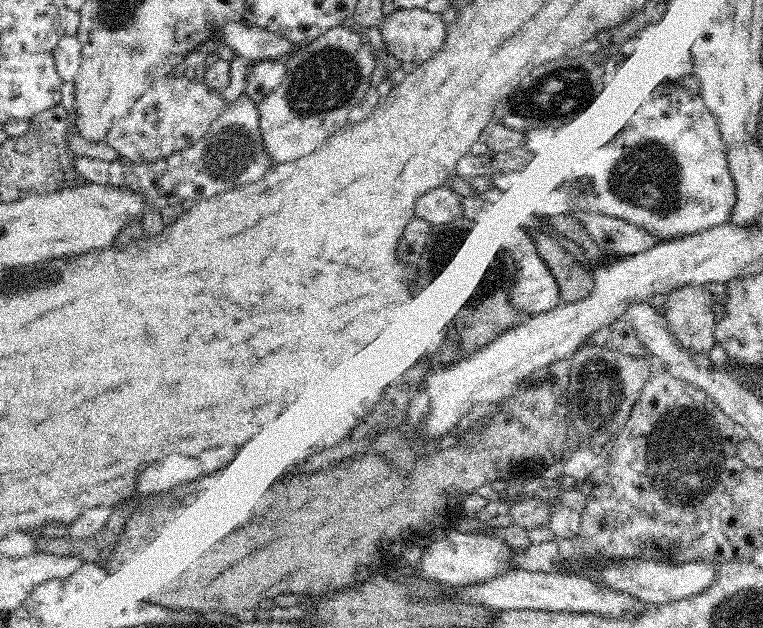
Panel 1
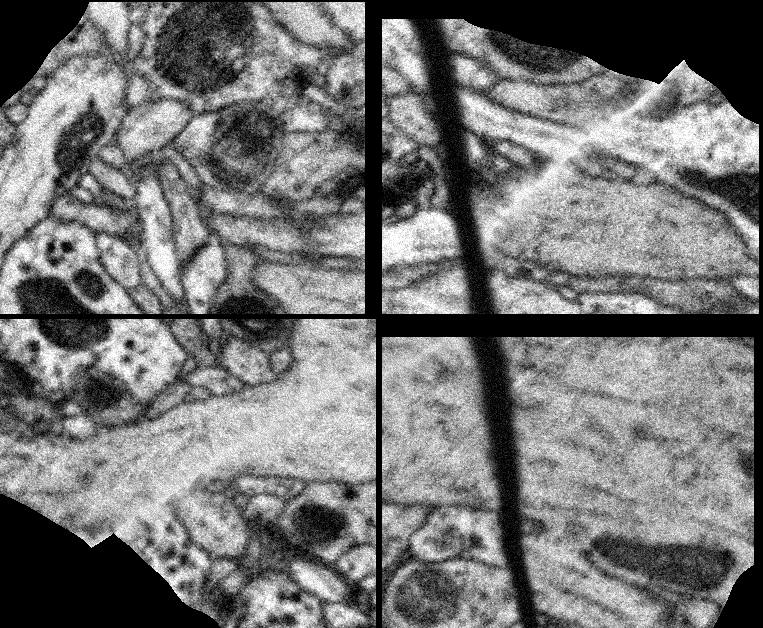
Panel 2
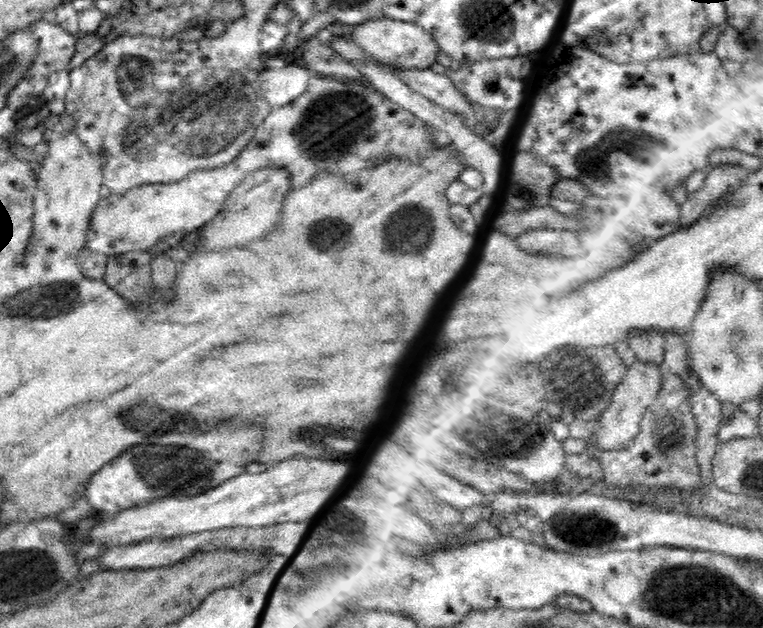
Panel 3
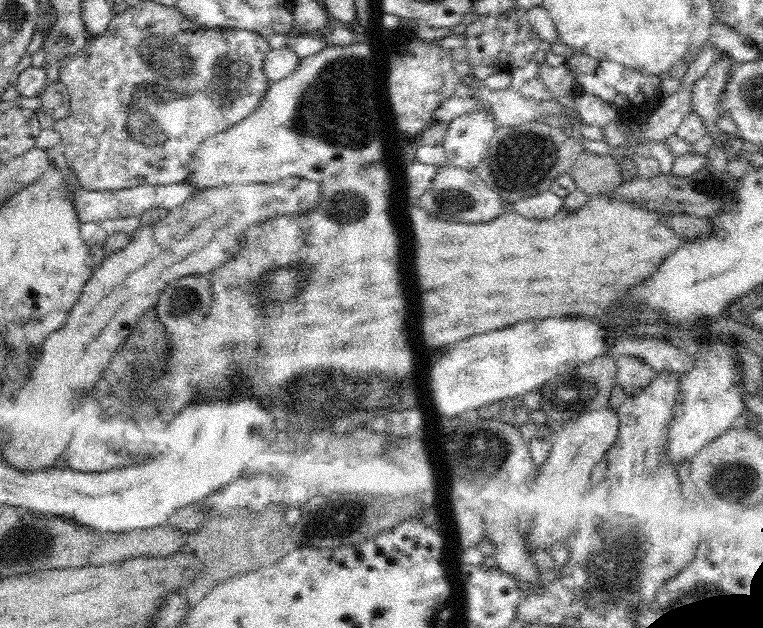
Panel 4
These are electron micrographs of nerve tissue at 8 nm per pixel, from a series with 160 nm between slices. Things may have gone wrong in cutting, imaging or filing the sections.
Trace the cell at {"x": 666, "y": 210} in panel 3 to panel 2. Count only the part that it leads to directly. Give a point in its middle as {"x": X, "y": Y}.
{"x": 117, "y": 257}

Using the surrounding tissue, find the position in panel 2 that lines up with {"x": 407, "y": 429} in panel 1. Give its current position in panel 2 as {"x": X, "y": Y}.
{"x": 445, "y": 245}

